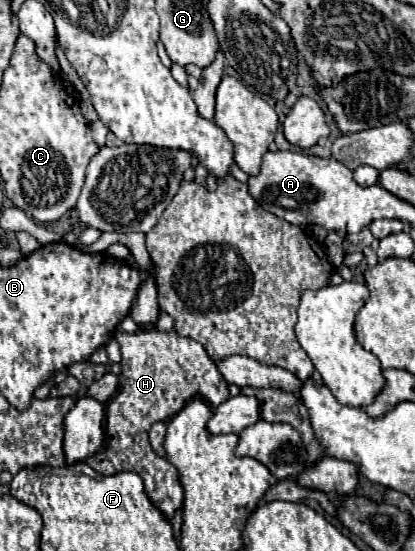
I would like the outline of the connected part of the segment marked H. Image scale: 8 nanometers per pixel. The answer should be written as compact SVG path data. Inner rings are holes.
M141 329L141 333L115 333L115 341L123 355L119 391L107 403L107 435L103 451L87 459L87 465L101 475L135 471L143 479L151 503L171 521L173 513L181 509L183 491L175 467L151 449L147 431L153 423L175 417L193 399L203 399L217 407L229 397L229 389L207 351L197 341L177 335L177 331Z

